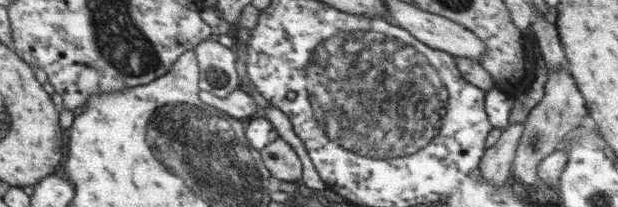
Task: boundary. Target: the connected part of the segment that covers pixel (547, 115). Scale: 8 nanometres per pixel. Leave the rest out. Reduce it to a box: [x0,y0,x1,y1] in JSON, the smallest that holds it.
[512,69,588,188]

